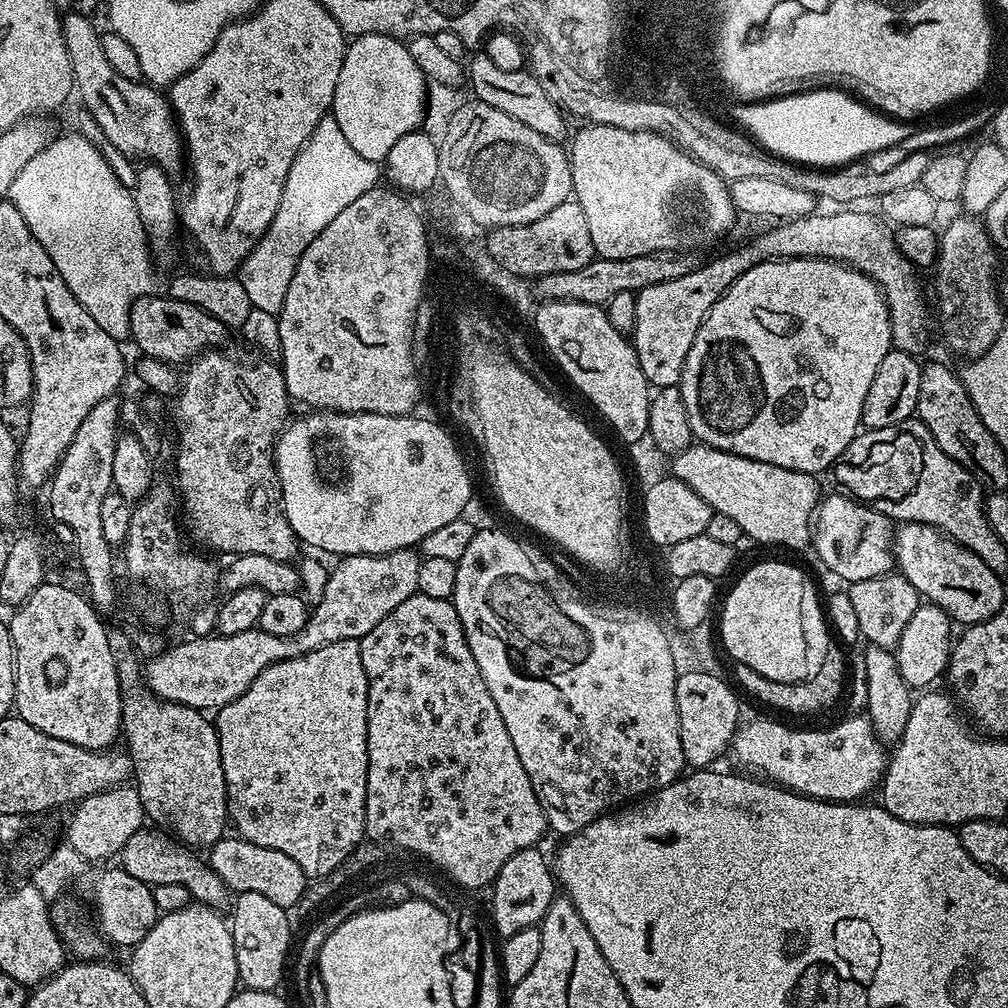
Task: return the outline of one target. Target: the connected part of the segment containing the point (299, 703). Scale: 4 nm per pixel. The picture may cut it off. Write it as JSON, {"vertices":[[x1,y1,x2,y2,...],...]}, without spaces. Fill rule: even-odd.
{"vertices":[[343,640,342,642,330,642,328,646,322,646,318,650,310,650,298,658,290,658,282,662,274,662,274,666,266,666,266,670,262,670,262,674,258,674,258,678,254,678,254,682,250,682,250,686,246,686,246,690,241,696,234,698,234,702,219,708,215,713,214,723,217,738,220,740,222,771,225,775,226,794,228,795,227,819,230,821,232,828,236,827,235,835,246,842,254,842,254,846,266,846,266,850,282,850,282,854,294,858,294,862,298,862,298,866,302,866,305,876,309,878,319,878,334,871,346,859,348,853,353,852,366,836,364,815,366,814,366,774,368,773,368,683,366,682,366,670,362,670,360,641]]}

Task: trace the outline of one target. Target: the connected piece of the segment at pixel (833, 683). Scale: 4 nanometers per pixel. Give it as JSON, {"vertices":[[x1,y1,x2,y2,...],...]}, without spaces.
{"vertices":[[831,631,824,636,824,650,822,654,816,656,814,670,805,680,799,680,796,684,774,682,762,674,758,674,758,670,750,670,750,666,745,664,737,663,735,669,737,680,735,683,741,689,744,687,754,699,761,700,766,707,777,708,780,712,789,712,792,716,812,716,815,712,830,707,839,696,841,699,846,688,846,652,834,639]]}

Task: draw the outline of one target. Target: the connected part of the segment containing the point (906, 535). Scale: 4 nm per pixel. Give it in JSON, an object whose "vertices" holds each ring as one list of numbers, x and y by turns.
{"vertices":[[901,523,895,529,893,561,927,603,938,605,959,625,984,623,1006,602,999,573,990,570,973,551,924,523]]}

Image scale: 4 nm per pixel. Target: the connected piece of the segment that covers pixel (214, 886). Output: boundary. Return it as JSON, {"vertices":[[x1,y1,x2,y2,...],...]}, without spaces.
{"vertices":[[143,828,132,834,128,838,128,842,124,844,122,851,118,855,120,866,126,870,132,878,137,878,147,886,152,887,154,885,166,885,167,883,177,883,180,886,184,886,187,892,193,896,193,899,197,903,202,903,208,907,221,907,221,903,228,895,228,889,225,884,219,878,218,874,212,870,207,864,207,861,200,857,195,851,192,851,188,846,182,844,180,840,176,839,173,835,170,835,167,831,158,828]]}

